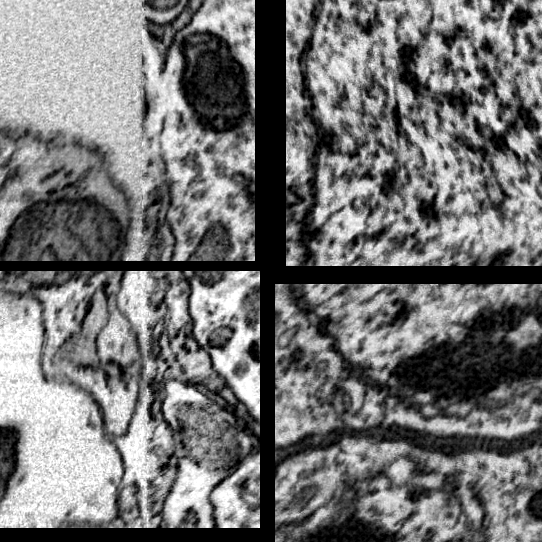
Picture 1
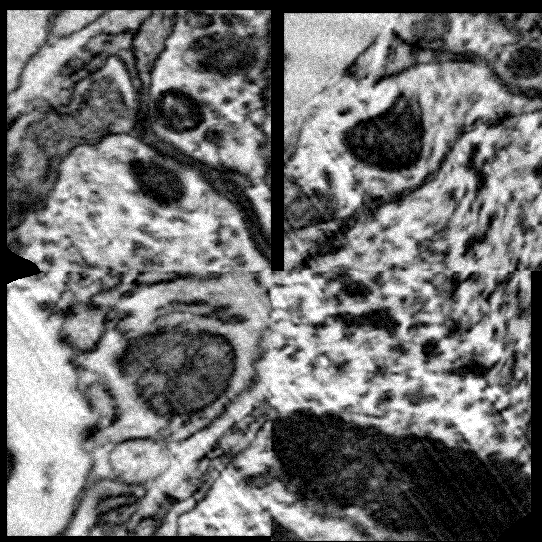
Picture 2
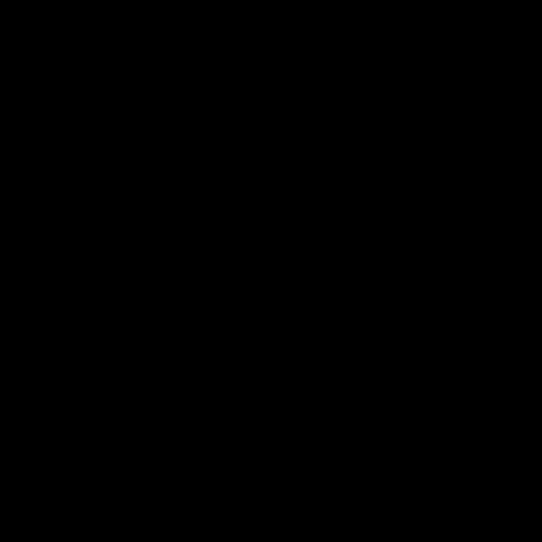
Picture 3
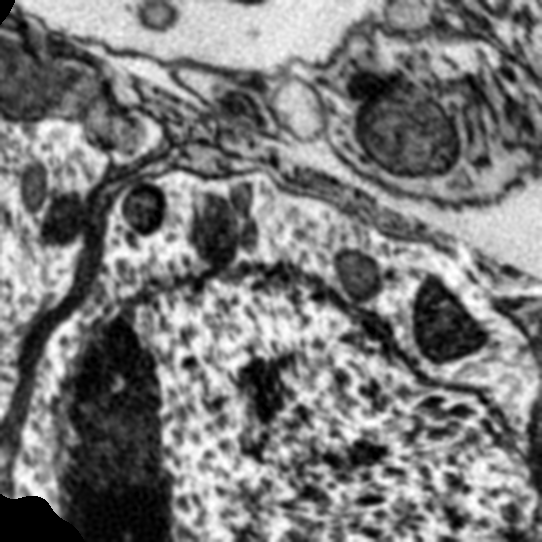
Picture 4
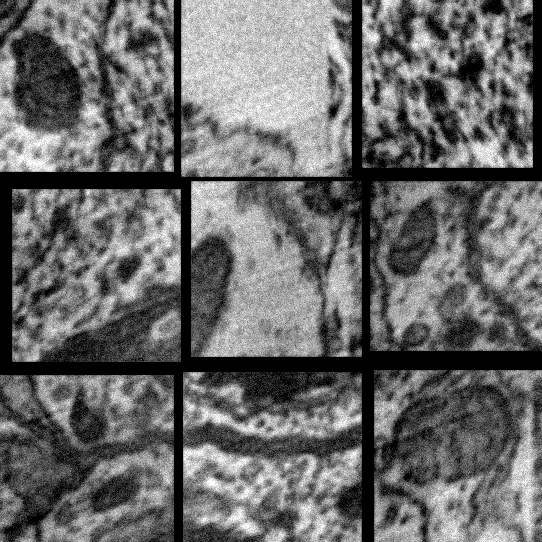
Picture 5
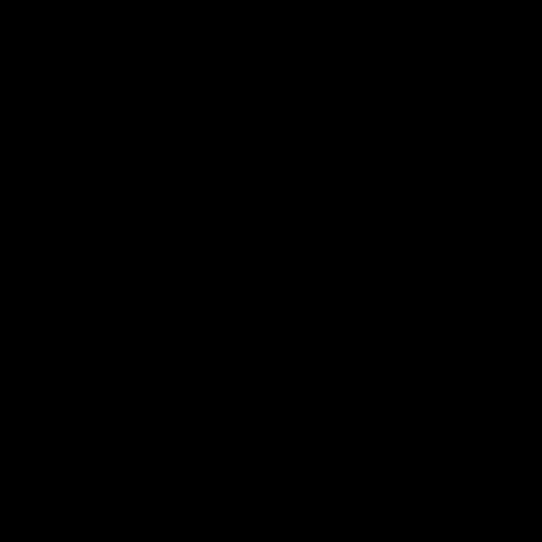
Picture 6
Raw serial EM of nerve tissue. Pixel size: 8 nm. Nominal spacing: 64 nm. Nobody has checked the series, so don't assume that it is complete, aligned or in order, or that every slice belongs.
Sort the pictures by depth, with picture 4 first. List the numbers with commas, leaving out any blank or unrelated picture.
4, 2, 5, 1

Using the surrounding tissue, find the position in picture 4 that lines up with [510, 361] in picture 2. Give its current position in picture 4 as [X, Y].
[265, 537]

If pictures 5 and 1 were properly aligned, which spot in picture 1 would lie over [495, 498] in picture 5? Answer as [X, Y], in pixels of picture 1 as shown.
[111, 295]

